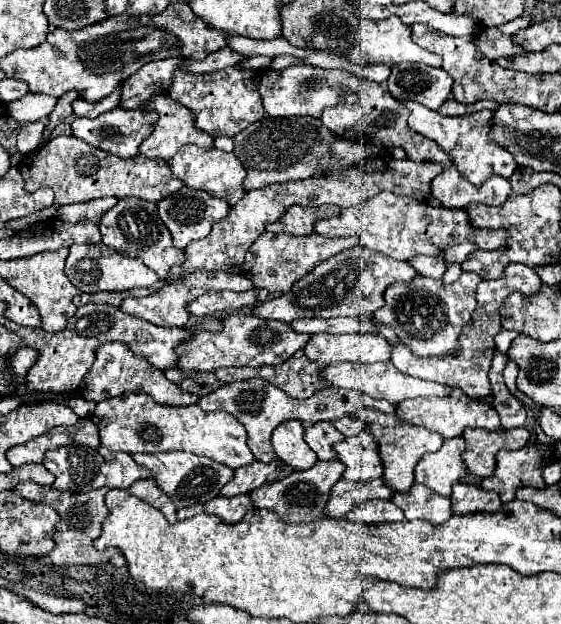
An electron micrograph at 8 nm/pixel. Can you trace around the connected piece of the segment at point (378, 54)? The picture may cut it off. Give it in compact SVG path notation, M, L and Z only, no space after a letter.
M388 17L382 21L370 21L370 19L362 19L360 21L360 31L358 31L358 41L352 49L348 49L348 53L344 55L346 59L350 59L356 65L368 65L368 63L382 63L382 65L398 65L398 63L424 63L430 67L442 67L442 57L428 53L426 49L418 47L412 41L412 31L408 25L404 25L398 17Z

